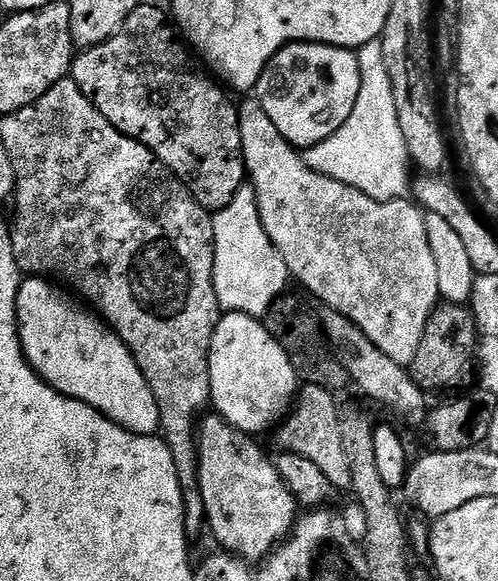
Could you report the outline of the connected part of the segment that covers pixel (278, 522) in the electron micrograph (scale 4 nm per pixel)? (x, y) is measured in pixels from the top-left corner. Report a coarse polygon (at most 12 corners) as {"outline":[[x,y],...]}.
{"outline":[[219,414],[196,434],[223,551],[261,563],[300,517],[271,455]]}

